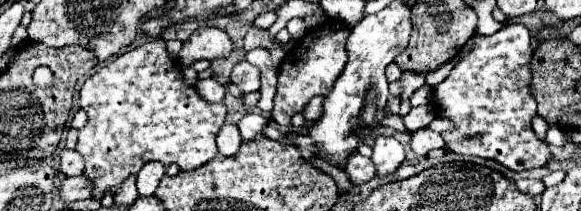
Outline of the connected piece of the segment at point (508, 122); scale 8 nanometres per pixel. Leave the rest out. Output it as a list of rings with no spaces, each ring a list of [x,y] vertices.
[[[518,22],[504,24],[498,34],[490,38],[474,36],[474,40],[472,52],[454,66],[474,70],[452,70],[450,76],[434,88],[434,108],[438,116],[454,124],[452,130],[442,132],[446,148],[456,154],[496,160],[514,172],[546,166],[552,160],[552,152],[532,130],[536,100],[530,92],[532,46],[526,26]]]

